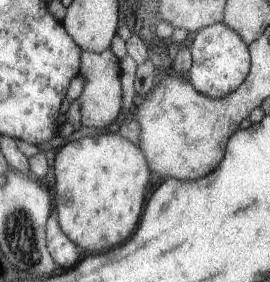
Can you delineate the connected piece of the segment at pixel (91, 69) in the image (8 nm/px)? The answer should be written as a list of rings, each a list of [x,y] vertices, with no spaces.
[[[107,47],[100,53],[81,51],[78,74],[83,75],[85,83],[77,100],[80,102],[80,126],[91,128],[105,128],[111,124],[121,110],[121,84],[119,83],[119,63],[113,52]]]

